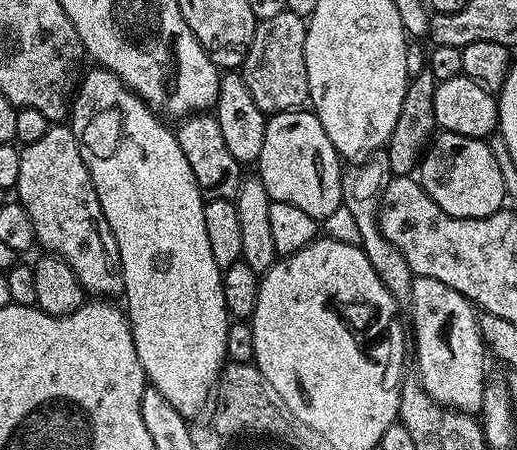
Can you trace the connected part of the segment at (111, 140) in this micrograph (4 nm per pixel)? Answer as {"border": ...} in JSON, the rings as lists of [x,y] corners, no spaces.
{"border":[[[91,67],[82,74],[79,87],[75,91],[71,102],[69,124],[75,138],[79,140],[81,159],[85,159],[85,167],[93,179],[93,187],[101,199],[101,207],[113,235],[117,239],[117,251],[121,255],[121,267],[123,268],[123,293],[127,297],[125,312],[127,320],[131,323],[133,343],[137,347],[137,359],[141,359],[143,374],[147,376],[150,388],[161,391],[173,407],[182,417],[195,419],[194,417],[207,405],[207,396],[212,396],[228,360],[227,348],[225,347],[225,335],[229,324],[229,314],[225,307],[225,295],[223,294],[223,275],[213,263],[213,250],[209,247],[209,235],[205,232],[205,211],[203,206],[205,198],[199,189],[199,184],[193,179],[193,167],[189,167],[189,159],[185,159],[185,151],[181,151],[181,143],[177,143],[175,129],[164,118],[154,113],[139,96],[125,84],[116,73],[102,67]]]}

